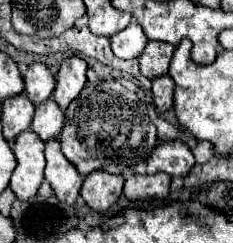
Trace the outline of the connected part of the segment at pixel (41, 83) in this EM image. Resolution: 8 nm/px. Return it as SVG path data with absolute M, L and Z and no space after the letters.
M34 62L28 66L24 82L26 82L28 100L34 106L40 106L42 102L46 102L54 92L54 76L42 62Z

